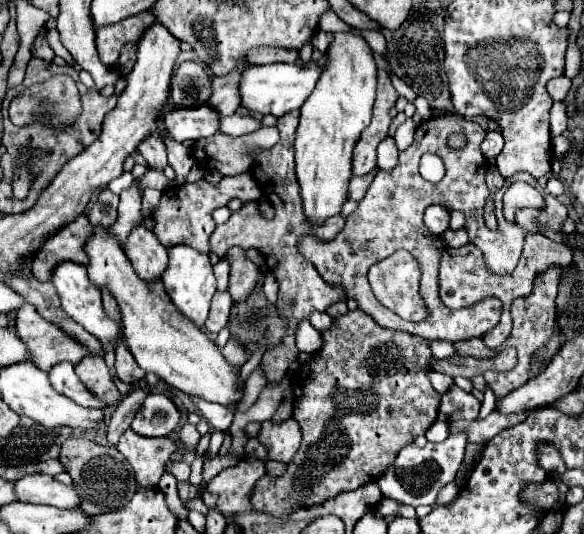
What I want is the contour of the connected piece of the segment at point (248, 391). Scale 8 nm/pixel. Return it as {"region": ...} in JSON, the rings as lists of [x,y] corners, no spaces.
{"region":[[[258,367],[258,369],[254,369],[254,373],[251,373],[245,383],[243,398],[237,404],[237,411],[246,412],[250,409],[250,407],[256,403],[261,390],[266,386],[266,384],[267,381],[264,379],[264,375],[262,375],[260,367]]]}

